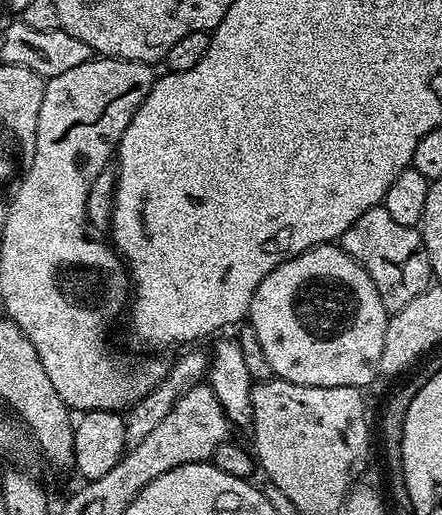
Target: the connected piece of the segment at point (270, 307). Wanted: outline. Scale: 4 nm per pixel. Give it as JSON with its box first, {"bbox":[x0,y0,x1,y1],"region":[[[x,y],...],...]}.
{"bbox":[248,243,388,389],"region":[[[337,243],[309,248],[304,254],[276,266],[260,286],[250,303],[248,324],[254,327],[258,348],[279,380],[304,386],[352,386],[365,389],[380,375],[378,363],[384,350],[388,313],[372,278],[365,268]]]}

